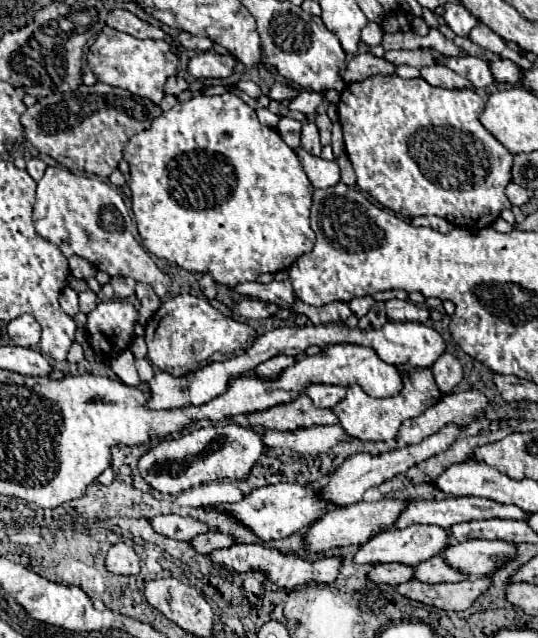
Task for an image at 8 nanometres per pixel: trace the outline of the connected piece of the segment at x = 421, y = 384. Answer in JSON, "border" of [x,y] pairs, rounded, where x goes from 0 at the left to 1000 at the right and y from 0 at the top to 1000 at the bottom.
{"border":[[[783,578],[783,582],[757,582],[745,588],[749,594],[749,610],[730,619],[730,622],[716,622],[716,625],[693,625],[686,622],[667,603],[645,607],[645,622],[638,629],[630,629],[619,644],[634,660],[634,669],[652,682],[664,685],[671,691],[734,691],[738,679],[742,679],[742,666],[764,654],[779,654],[779,647],[794,644],[801,635],[809,635],[820,625],[820,616],[805,597],[805,588],[797,578]]]}

